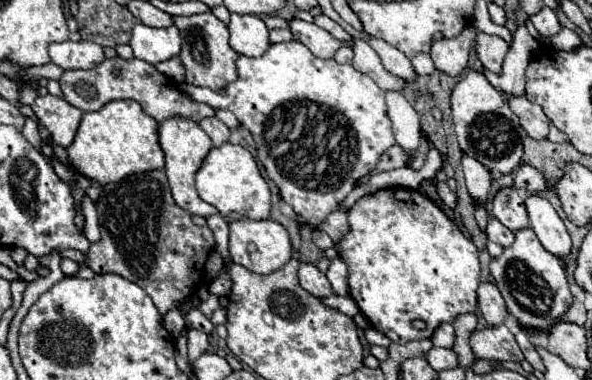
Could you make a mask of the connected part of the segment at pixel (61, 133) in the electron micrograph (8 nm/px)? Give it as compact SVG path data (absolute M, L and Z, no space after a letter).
M47 94L37 96L31 104L31 110L35 112L35 116L39 116L39 124L43 124L43 128L51 132L51 140L55 140L55 144L67 148L73 142L83 116L79 108L67 104L59 96Z

